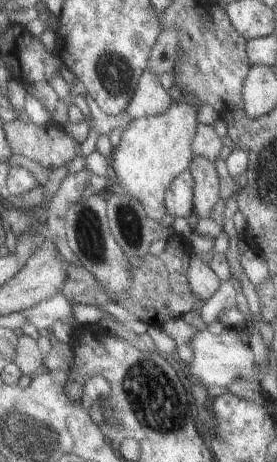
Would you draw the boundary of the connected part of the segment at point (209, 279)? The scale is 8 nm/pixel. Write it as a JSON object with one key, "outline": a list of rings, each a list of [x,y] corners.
{"outline":[[[192,254],[188,267],[187,277],[191,291],[198,297],[200,302],[194,311],[200,315],[204,303],[219,289],[221,280],[209,267],[209,264],[201,260],[201,255]]]}

